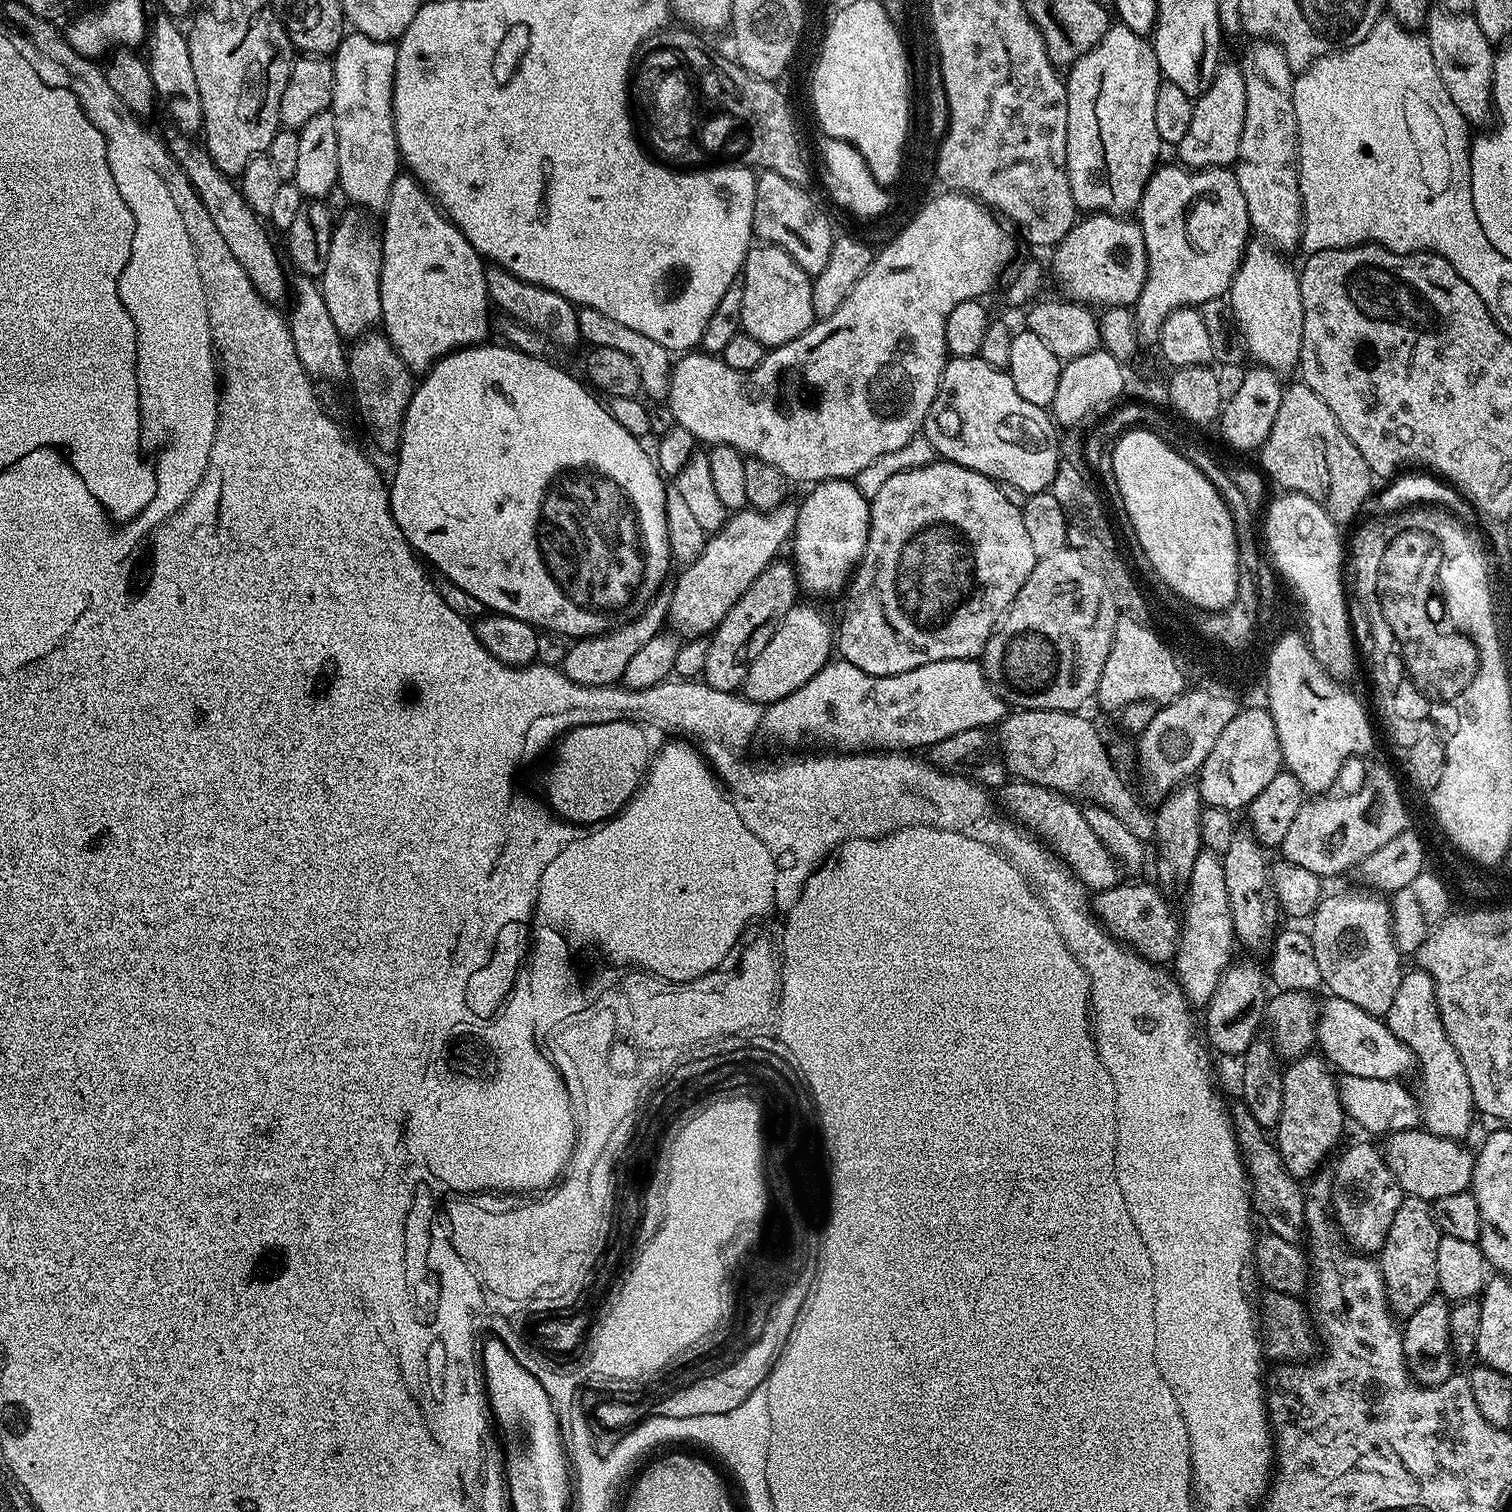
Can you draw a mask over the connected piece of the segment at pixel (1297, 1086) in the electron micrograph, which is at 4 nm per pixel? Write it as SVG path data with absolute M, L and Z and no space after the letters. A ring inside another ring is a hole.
M1306 1052L1292 1064L1285 1065L1283 1078L1282 1114L1274 1129L1274 1143L1282 1162L1291 1176L1308 1178L1335 1144L1346 1121L1344 1103L1340 1101L1339 1085L1332 1076L1331 1065L1323 1055Z

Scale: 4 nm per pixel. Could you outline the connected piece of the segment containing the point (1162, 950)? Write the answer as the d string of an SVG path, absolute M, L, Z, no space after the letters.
M1119 882L1101 887L1100 892L1094 896L1094 911L1105 929L1111 930L1120 937L1129 947L1134 947L1141 955L1153 962L1168 962L1175 957L1176 940L1180 937L1180 921L1178 912L1168 905L1168 900L1159 892L1161 889L1155 883L1152 884L1126 884Z

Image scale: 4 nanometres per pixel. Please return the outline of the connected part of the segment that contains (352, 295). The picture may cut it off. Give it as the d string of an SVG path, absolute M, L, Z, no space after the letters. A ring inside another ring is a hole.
M352 206L335 221L330 238L330 258L318 280L326 308L330 310L340 335L345 338L359 337L375 329L382 320L380 275L384 261L384 237L381 221L372 216L375 215L369 209Z

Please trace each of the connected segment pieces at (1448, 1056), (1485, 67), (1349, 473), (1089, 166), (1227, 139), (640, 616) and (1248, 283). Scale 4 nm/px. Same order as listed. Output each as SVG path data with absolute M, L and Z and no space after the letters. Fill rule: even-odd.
M1420 966L1414 967L1413 972L1405 971L1396 980L1390 992L1392 1001L1388 1004L1388 1015L1386 1021L1390 1028L1415 1056L1415 1067L1420 1070L1420 1089L1415 1089L1414 1095L1418 1101L1422 1120L1431 1131L1440 1136L1451 1136L1453 1138L1464 1138L1468 1127L1472 1124L1472 1112L1474 1113L1474 1101L1470 1082L1466 1074L1466 1066L1462 1066L1462 1058L1458 1050L1448 1037L1448 1029L1442 1022L1440 1011L1436 1005L1436 983L1430 978L1430 974Z
M1460 10L1433 11L1426 23L1426 39L1432 46L1432 53L1436 56L1438 64L1444 67L1442 75L1444 83L1448 85L1450 94L1457 102L1462 102L1465 109L1472 108L1475 104L1488 104L1492 98L1492 78L1496 74L1497 53L1492 52L1492 44L1484 33L1484 28L1475 20Z
M1297 382L1281 391L1280 405L1258 455L1269 478L1281 484L1281 489L1316 496L1316 480L1321 480L1324 483L1322 500L1332 519L1343 522L1355 514L1356 487L1366 473L1364 459L1342 430L1340 419L1309 384Z
M1116 22L1109 27L1107 34L1090 49L1086 55L1080 57L1075 64L1071 65L1067 73L1066 83L1068 86L1068 129L1066 130L1066 166L1068 167L1068 181L1072 196L1077 205L1084 210L1105 210L1113 214L1127 213L1127 208L1135 209L1139 205L1144 187L1149 177L1158 167L1156 159L1160 156L1162 141L1158 134L1158 125L1154 123L1154 98L1158 98L1158 86L1162 79L1160 63L1156 57L1151 43L1141 33L1130 30L1123 22Z
M1221 63L1214 79L1201 92L1204 93L1195 97L1192 106L1190 128L1178 146L1179 159L1194 168L1231 165L1240 155L1242 126L1246 118L1246 82L1239 63Z
M657 594L631 617L633 620L629 624L621 623L616 626L621 626L621 628L613 627L603 634L577 639L568 648L562 659L562 671L576 684L590 688L607 688L623 681L626 662L630 662L630 658L636 653L638 646L650 642L650 638L654 638L662 631L667 617L668 596Z
M1267 242L1249 243L1245 248L1240 265L1232 278L1232 286L1226 293L1226 299L1232 305L1232 319L1235 327L1244 335L1244 344L1253 356L1253 361L1271 368L1277 374L1284 374L1287 368L1295 369L1300 363L1302 346L1302 290L1297 269L1291 268L1283 260L1281 253Z

